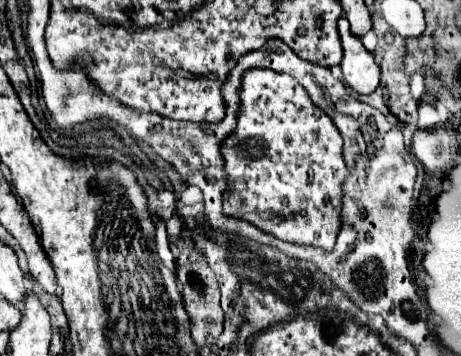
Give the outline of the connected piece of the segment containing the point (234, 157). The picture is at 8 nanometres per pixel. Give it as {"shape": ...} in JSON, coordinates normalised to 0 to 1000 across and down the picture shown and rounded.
{"shape":[[[542,191],[521,230],[521,298],[512,320],[512,365],[477,404],[486,444],[490,534],[482,590],[490,607],[534,618],[577,657],[638,691],[677,691],[716,708],[729,685],[742,612],[742,522],[755,500],[755,466],[742,438],[742,382],[720,331],[703,320],[655,247],[655,236],[586,191]]]}

